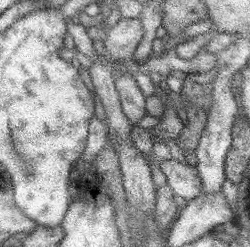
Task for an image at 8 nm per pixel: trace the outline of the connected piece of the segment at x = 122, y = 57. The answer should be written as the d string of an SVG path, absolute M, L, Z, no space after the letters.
M139 18L121 19L108 31L105 47L116 61L124 63L134 56L144 35L145 30Z

